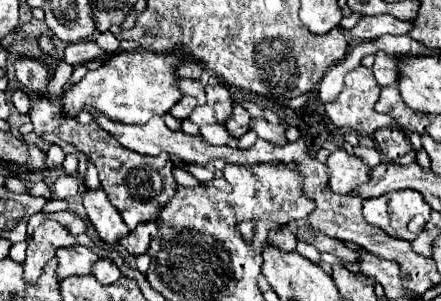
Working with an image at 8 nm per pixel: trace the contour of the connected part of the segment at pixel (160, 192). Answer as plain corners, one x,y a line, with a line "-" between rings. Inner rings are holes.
37,96
33,106
31,106
29,116
31,116
31,122
33,122
35,130
22,136
24,141
32,144
43,133
53,132
61,140
73,144
79,152
83,152
97,166
101,186
105,188
105,192
109,196
109,202
123,216
129,230
133,230
141,222
157,220
157,216
159,216
161,208
165,206
165,202
173,198
177,182
175,182
175,178
171,174
173,162
169,160
169,154
161,152
159,156
141,156
141,154
137,154
133,150
123,148
119,142
115,142
111,138
109,132
101,130
99,126
95,126
95,124
79,124
77,120
65,116
63,108
61,108
61,98

